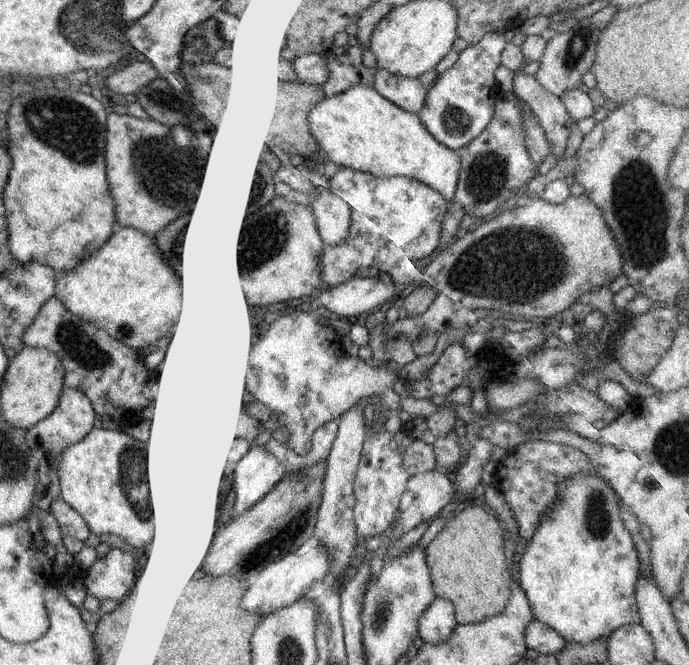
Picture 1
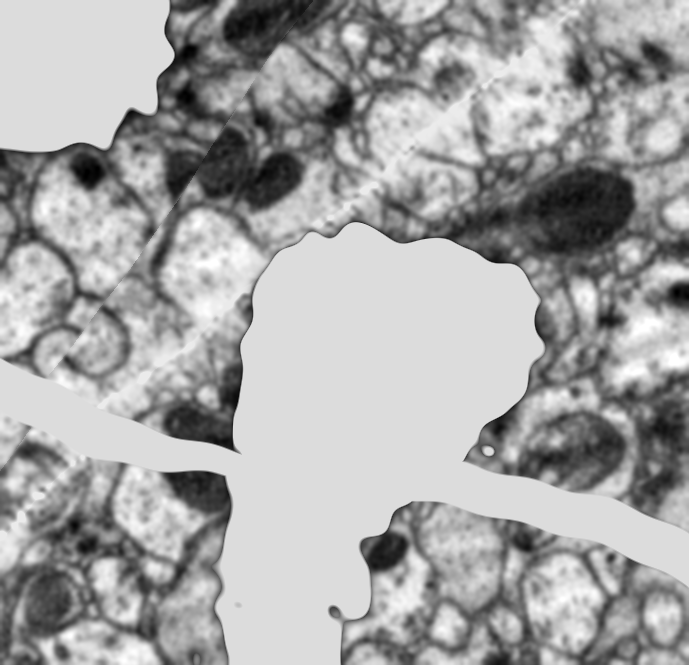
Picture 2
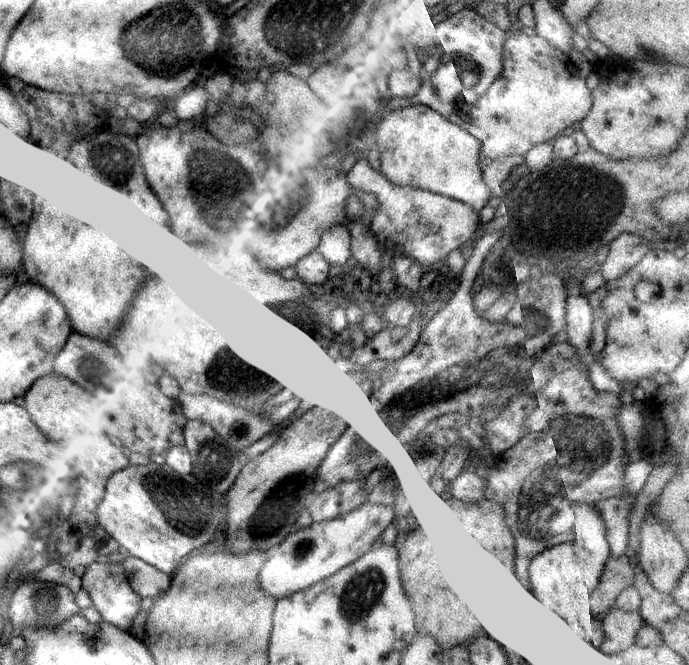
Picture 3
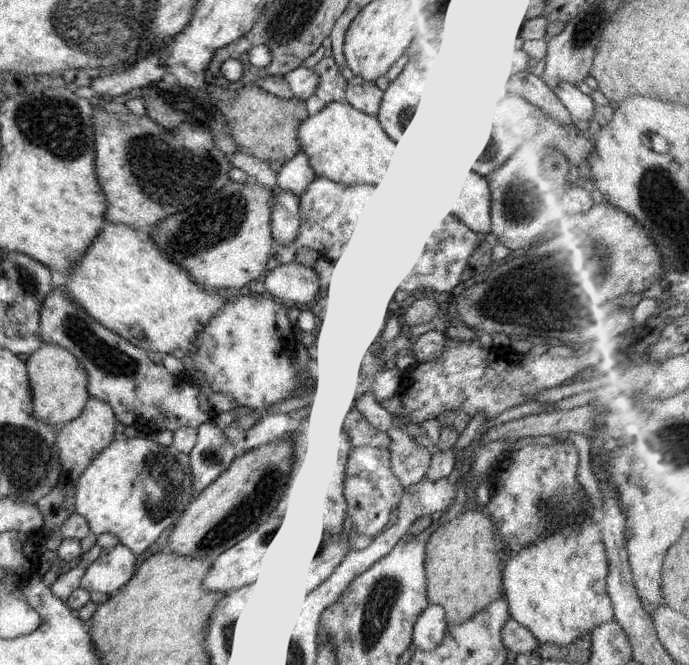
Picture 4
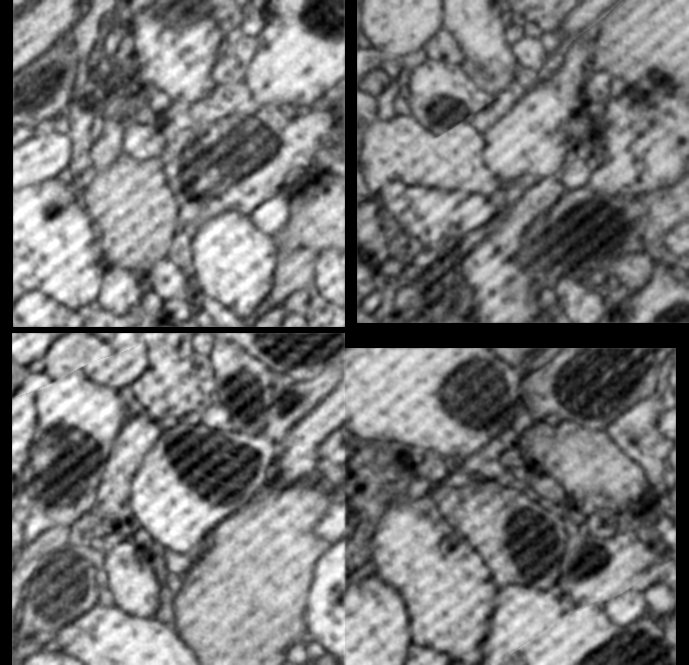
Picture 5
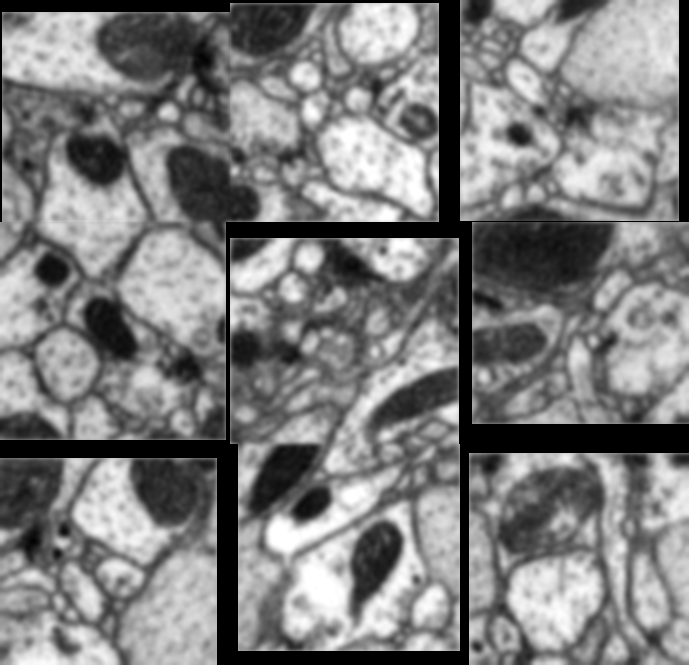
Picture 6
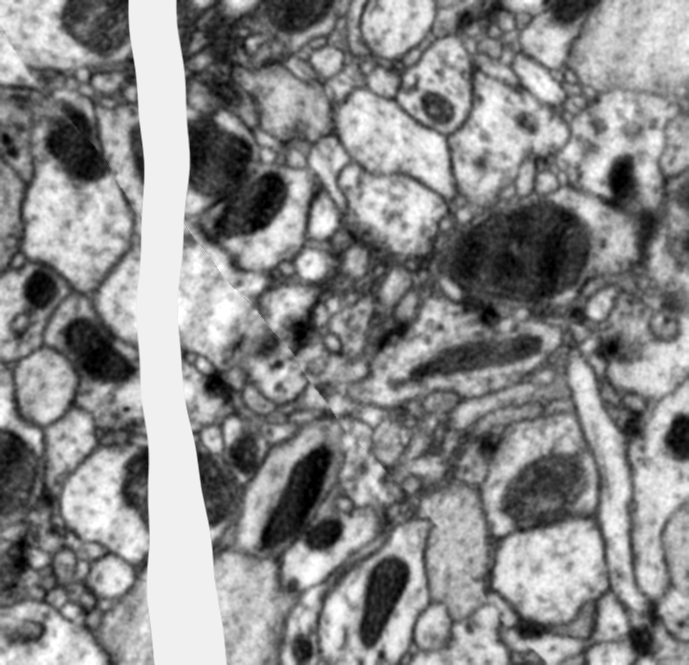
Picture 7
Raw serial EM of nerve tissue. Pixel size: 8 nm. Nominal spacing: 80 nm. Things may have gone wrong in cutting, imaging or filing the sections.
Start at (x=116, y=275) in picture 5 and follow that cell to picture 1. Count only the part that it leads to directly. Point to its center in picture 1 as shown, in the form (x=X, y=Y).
(x=436, y=624)

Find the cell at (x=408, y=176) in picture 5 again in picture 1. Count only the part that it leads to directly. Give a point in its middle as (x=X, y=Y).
(x=359, y=130)

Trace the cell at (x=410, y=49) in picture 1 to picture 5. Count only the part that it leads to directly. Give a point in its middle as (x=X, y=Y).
(x=402, y=8)

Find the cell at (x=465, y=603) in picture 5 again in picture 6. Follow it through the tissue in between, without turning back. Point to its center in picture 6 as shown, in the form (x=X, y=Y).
(x=90, y=214)

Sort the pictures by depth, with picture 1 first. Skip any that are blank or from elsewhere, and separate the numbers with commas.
1, 4, 7, 6, 3, 2, 5

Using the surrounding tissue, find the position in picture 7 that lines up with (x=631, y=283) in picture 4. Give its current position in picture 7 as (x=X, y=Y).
(x=600, y=267)

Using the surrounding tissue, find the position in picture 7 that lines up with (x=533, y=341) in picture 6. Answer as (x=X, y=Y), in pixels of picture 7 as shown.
(x=532, y=348)

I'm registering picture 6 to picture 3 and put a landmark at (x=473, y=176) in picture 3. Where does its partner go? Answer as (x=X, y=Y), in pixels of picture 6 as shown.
(x=423, y=187)

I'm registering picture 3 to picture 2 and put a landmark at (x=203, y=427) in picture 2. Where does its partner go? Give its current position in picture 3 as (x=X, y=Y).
(x=176, y=487)

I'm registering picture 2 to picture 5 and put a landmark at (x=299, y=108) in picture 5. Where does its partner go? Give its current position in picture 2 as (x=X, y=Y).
(x=642, y=414)

